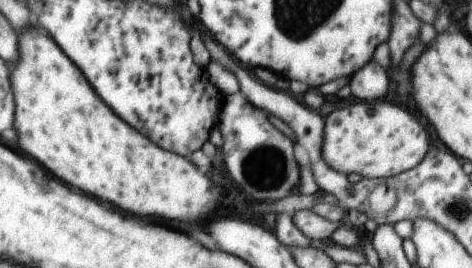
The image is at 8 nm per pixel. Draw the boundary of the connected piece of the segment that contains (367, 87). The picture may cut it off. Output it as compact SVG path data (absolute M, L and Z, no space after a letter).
M375 61L359 73L359 77L351 79L351 93L361 101L373 101L385 97L389 91L389 77L383 67L379 67Z

